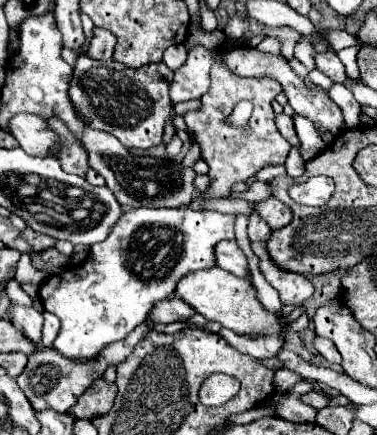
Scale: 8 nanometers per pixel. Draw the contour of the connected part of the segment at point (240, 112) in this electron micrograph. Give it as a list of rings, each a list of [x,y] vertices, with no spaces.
[[[237,104],[233,116],[229,116],[229,124],[233,124],[235,128],[245,128],[249,120],[249,112],[251,112],[251,104]]]

